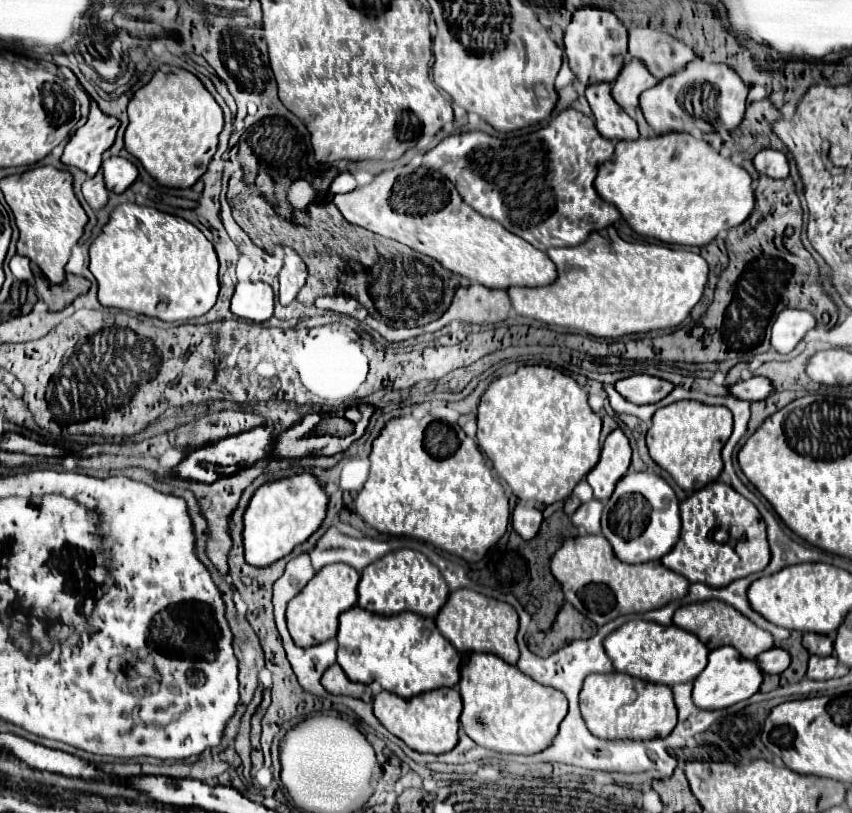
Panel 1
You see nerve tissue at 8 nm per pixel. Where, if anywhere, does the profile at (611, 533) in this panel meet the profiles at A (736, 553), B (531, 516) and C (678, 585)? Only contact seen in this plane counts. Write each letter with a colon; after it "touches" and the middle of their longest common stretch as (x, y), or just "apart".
A: touches (679, 532)
B: apart
C: touches (623, 560)

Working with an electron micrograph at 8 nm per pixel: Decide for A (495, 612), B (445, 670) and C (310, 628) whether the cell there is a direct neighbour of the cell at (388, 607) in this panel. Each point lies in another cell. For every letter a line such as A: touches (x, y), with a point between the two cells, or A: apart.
A: touches (442, 605)
B: touches (394, 614)
C: touches (357, 589)

